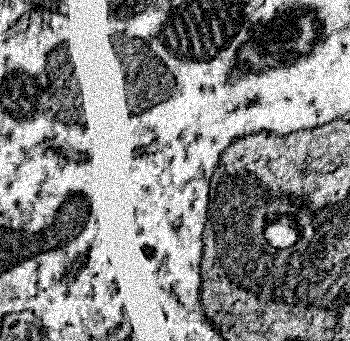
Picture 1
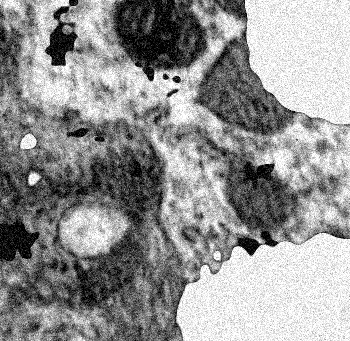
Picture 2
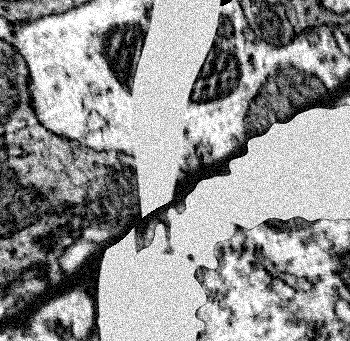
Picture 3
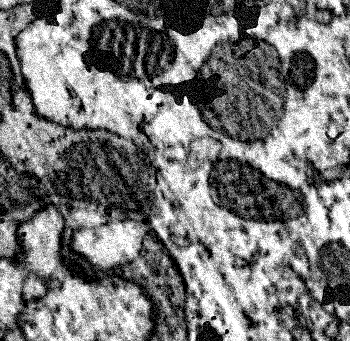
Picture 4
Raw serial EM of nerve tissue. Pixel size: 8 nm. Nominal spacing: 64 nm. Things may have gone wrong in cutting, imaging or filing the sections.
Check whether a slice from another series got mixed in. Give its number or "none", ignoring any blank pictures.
none

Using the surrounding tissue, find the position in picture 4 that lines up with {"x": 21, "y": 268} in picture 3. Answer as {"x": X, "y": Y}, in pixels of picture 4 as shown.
{"x": 24, "y": 263}

